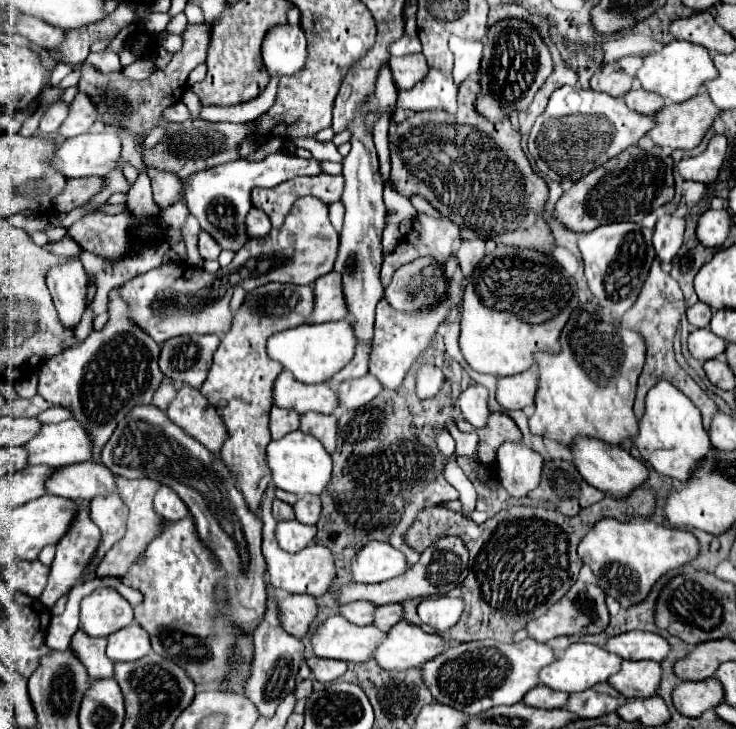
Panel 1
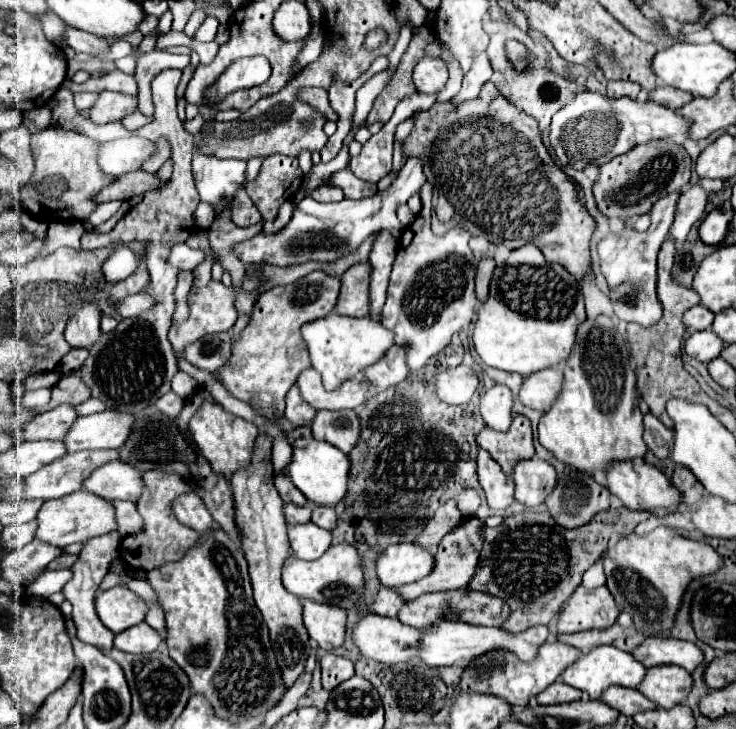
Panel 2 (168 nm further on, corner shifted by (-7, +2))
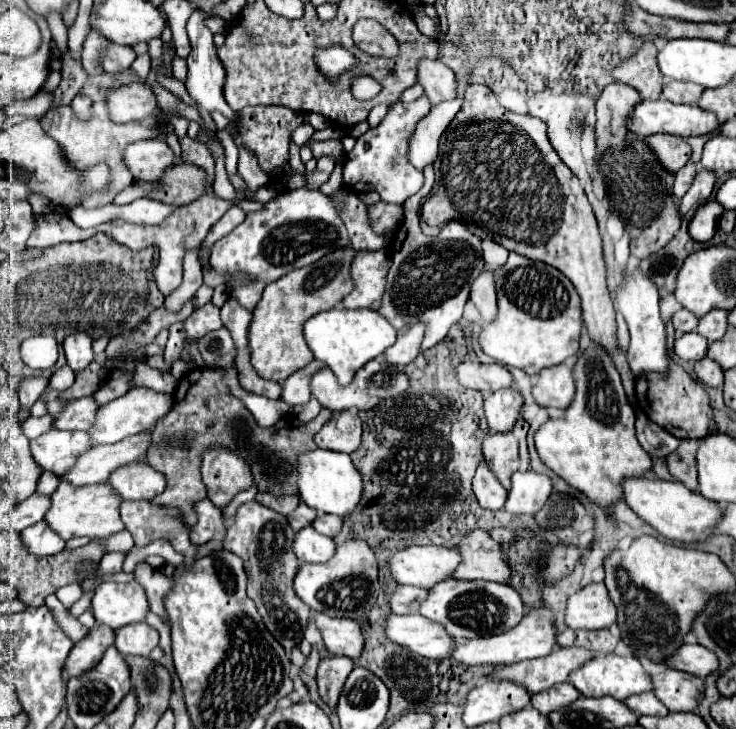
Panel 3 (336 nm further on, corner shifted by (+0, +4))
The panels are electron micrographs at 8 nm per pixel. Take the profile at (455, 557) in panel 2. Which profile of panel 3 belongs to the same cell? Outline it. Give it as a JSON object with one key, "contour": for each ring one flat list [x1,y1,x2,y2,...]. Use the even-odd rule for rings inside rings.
{"contour":[[473,530,459,546,463,564,457,566,453,578,459,580,491,580,511,584,511,568,507,556,497,540,483,530]]}

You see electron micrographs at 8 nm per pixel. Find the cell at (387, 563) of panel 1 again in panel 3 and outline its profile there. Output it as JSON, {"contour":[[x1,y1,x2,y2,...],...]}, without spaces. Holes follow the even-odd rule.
{"contour":[[409,546,389,558,389,570,399,584,433,588,451,578,461,564,459,550,443,546]]}

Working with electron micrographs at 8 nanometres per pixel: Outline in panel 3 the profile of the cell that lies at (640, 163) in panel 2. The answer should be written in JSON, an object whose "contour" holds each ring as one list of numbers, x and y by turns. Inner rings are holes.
{"contour":[[653,134,647,138,649,146,653,146,655,154,661,158,661,164,667,170,681,170,691,156,691,146,681,136,673,134]]}

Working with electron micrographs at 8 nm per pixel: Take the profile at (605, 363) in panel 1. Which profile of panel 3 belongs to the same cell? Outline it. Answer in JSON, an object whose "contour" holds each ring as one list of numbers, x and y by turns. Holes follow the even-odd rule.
{"contour":[[595,346,593,350,585,350,579,356,577,364,573,366,573,374,577,382,577,394,573,404,565,410,563,418,551,418,537,430,535,448,547,468,551,468,557,476,561,476,571,488,585,494,593,504,597,504,611,518,613,516,611,508,623,500,621,482,625,478,645,476,653,468,653,460,641,448,635,436,635,412,627,402,619,372,613,366,613,360,609,358,609,354,605,354,605,350,601,350,599,346]]}

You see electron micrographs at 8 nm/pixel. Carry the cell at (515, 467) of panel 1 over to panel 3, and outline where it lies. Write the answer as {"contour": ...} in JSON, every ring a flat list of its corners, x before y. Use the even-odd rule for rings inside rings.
{"contour":[[533,470,515,472,511,480,513,486,505,502,505,510,511,514,537,514,553,490,551,480]]}

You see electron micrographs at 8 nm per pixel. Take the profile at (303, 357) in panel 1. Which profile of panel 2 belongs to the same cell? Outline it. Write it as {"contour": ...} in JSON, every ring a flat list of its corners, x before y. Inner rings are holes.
{"contour":[[328,314,324,318,312,320,302,326,302,340,306,342,312,368,322,376,324,388,334,390,344,380,360,374,368,364,376,362,392,346,392,332,372,318,348,318,338,314]]}

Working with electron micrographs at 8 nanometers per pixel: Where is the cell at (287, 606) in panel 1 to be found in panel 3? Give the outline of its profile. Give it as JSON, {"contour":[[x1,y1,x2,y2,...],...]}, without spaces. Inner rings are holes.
{"contour":[[315,614,315,622,321,630,323,642,331,654,349,656,353,660,361,658,363,652,363,632,361,626,351,618,329,618,327,614]]}

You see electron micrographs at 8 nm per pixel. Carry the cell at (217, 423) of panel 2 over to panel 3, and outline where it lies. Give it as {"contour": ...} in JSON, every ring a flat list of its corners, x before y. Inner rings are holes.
{"contour":[[209,448,203,454,201,474,209,500,221,510,235,498,235,494,253,486,253,476,249,466,245,466,245,460,225,448]]}

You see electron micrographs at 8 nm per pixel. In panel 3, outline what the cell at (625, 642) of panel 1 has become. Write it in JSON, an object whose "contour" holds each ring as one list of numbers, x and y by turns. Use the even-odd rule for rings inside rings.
{"contour":[[685,644,673,658,665,660,665,664,669,668,683,670,683,672,689,672,693,676,705,678,719,668,719,658,715,652,707,650,701,644]]}

